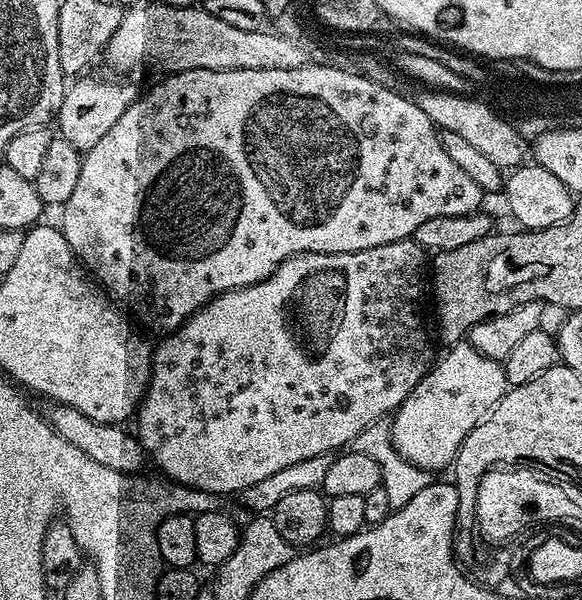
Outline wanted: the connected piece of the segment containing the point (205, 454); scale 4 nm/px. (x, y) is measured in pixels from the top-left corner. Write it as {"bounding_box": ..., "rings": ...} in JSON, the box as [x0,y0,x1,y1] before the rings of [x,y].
{"bounding_box":[134,238,434,497],"rings":[[[415,238],[399,239],[374,249],[362,249],[354,253],[302,253],[291,255],[282,261],[260,283],[251,283],[248,287],[235,287],[233,291],[223,291],[209,303],[205,303],[182,327],[165,334],[164,339],[150,355],[150,374],[144,397],[138,404],[134,416],[135,434],[144,446],[147,458],[152,459],[169,475],[173,484],[209,491],[212,494],[232,497],[236,491],[243,493],[250,485],[266,481],[270,473],[286,469],[306,457],[318,457],[339,452],[347,448],[353,439],[362,433],[362,429],[379,423],[391,416],[397,407],[406,401],[406,397],[422,381],[434,362],[432,339],[424,328],[424,319],[420,316],[420,298],[426,295],[426,252],[417,245]]]}

